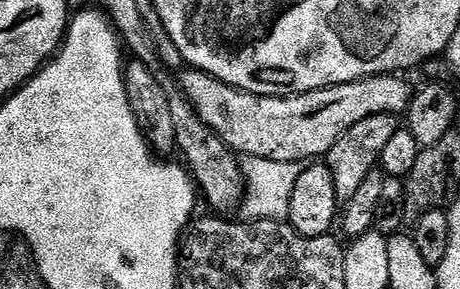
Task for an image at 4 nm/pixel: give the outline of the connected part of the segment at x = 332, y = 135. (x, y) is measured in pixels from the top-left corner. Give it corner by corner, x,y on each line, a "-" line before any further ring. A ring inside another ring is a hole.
184,68
179,71
178,75
180,88
196,109
198,116
228,145
235,155
301,164
323,159
330,152
330,148
334,148
334,144
338,144
338,140
342,140
342,136
346,136
346,132
350,132
350,128
354,128
354,124
366,120
366,116
403,115
411,104
414,93
413,87
408,87
400,79
403,77
396,74
378,74
374,78
359,78
356,82
324,86
320,90
311,90
305,94
292,94
289,98
251,94
233,86
227,86
222,80
201,70

